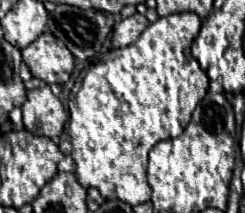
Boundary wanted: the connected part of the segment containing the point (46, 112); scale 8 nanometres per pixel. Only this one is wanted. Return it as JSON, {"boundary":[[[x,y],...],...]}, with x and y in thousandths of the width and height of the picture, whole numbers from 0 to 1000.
{"boundary":[[[196,399],[114,427],[106,484],[90,493],[90,531],[106,615],[204,653],[237,653],[253,634],[261,577],[278,559],[253,474],[204,427]]]}

